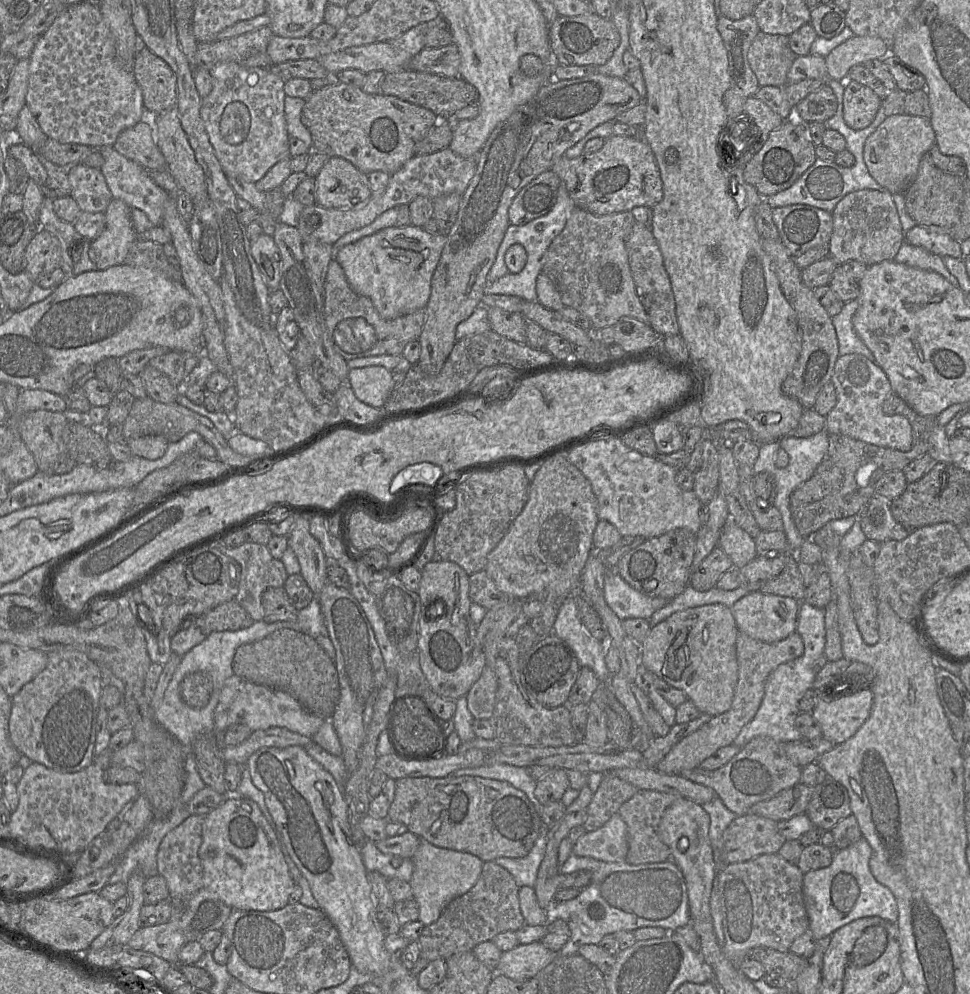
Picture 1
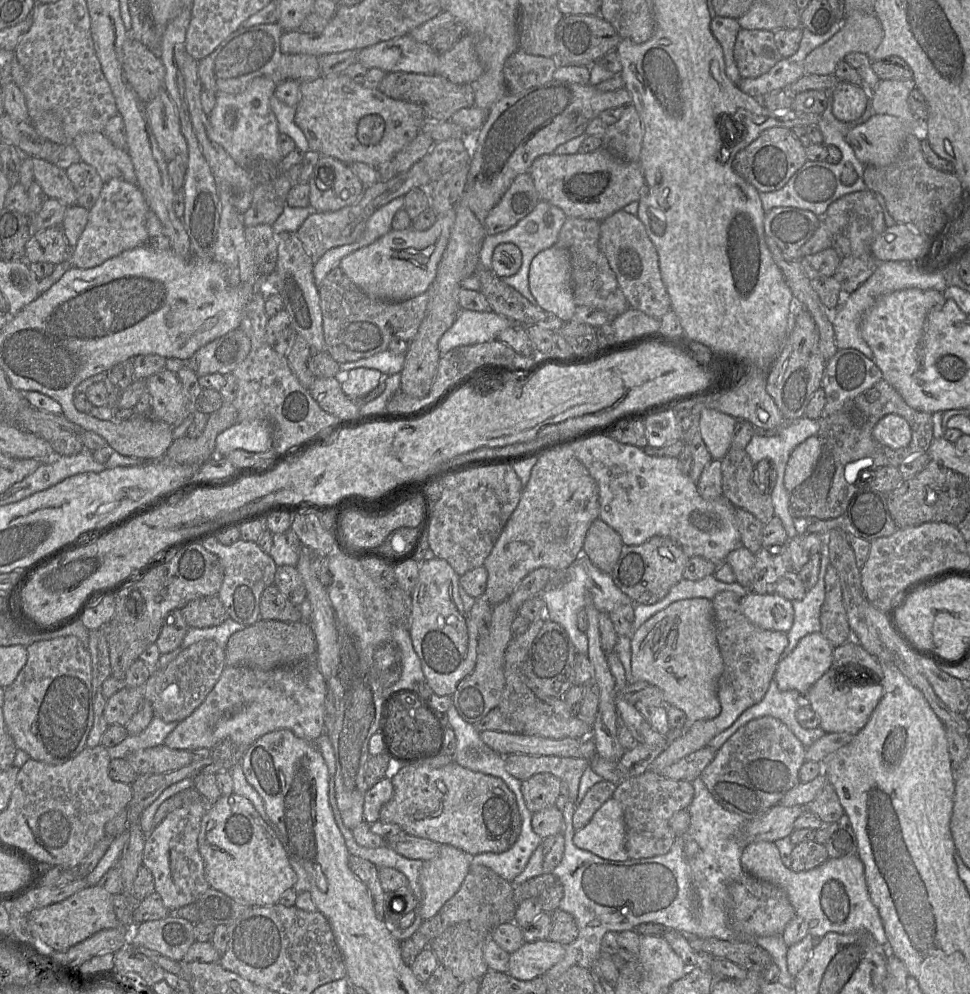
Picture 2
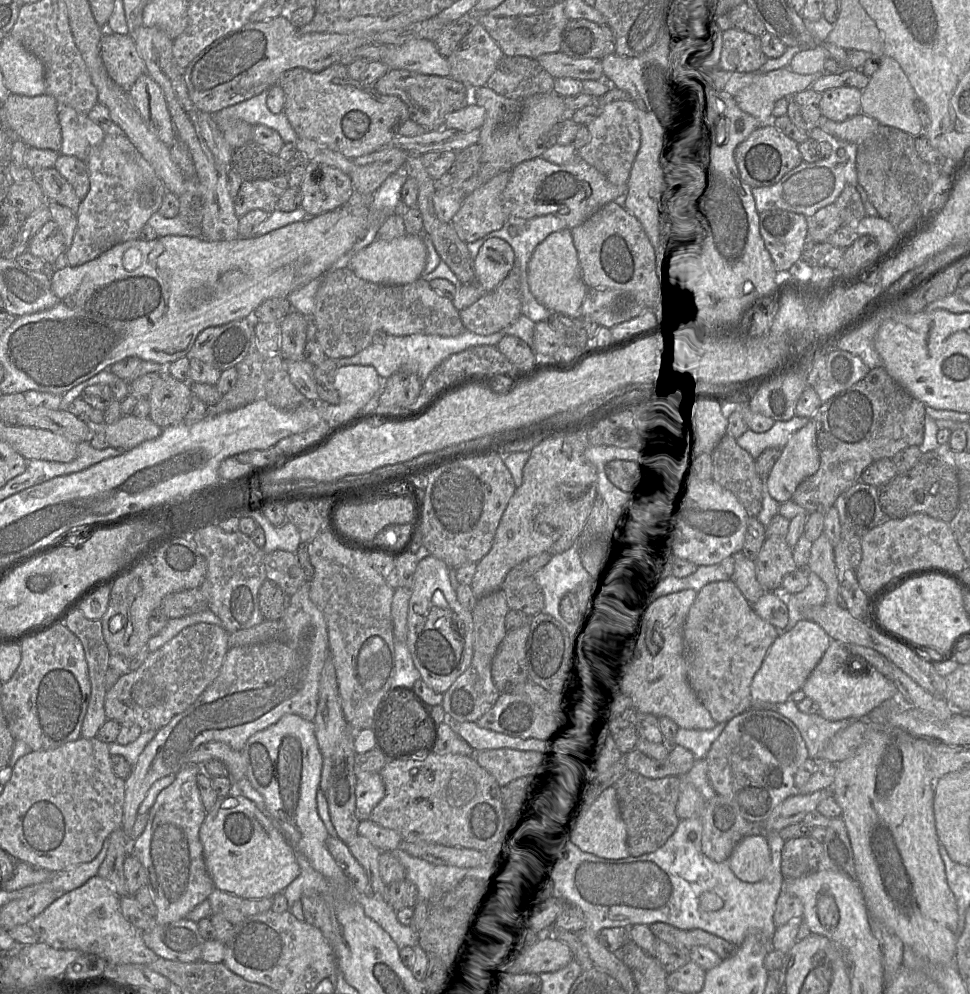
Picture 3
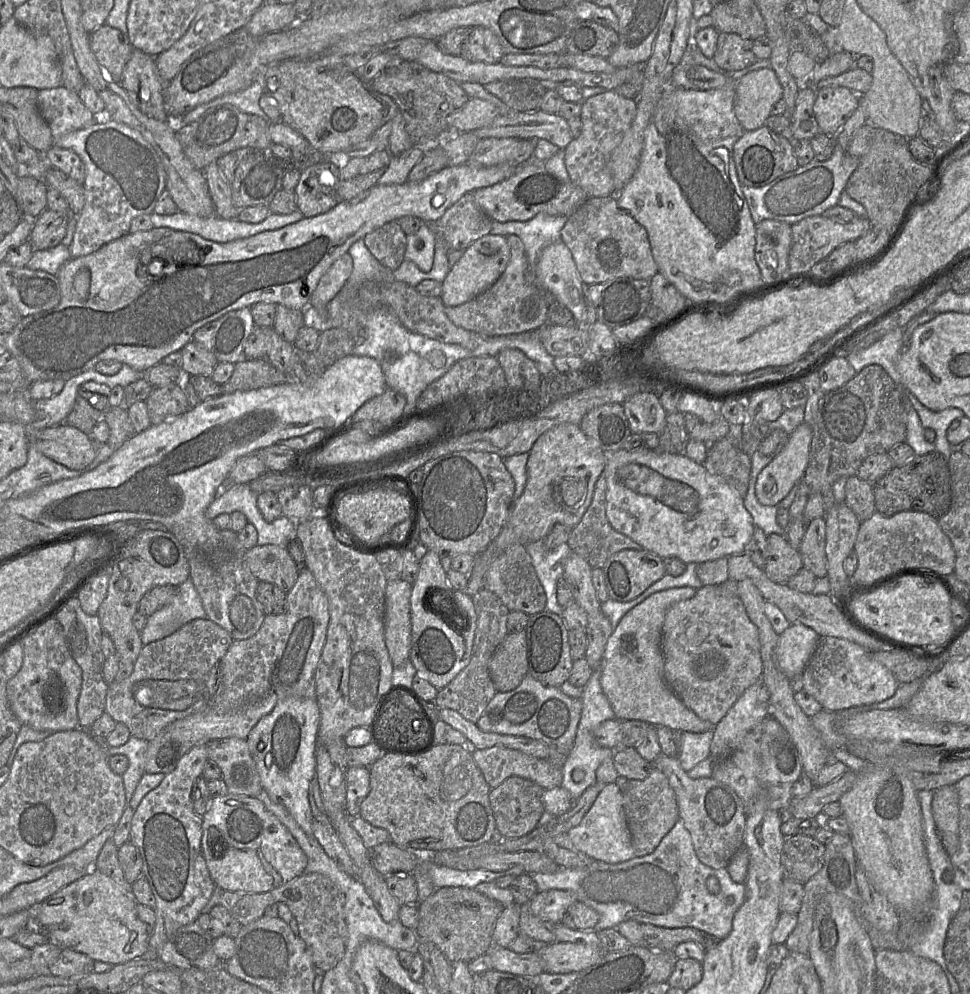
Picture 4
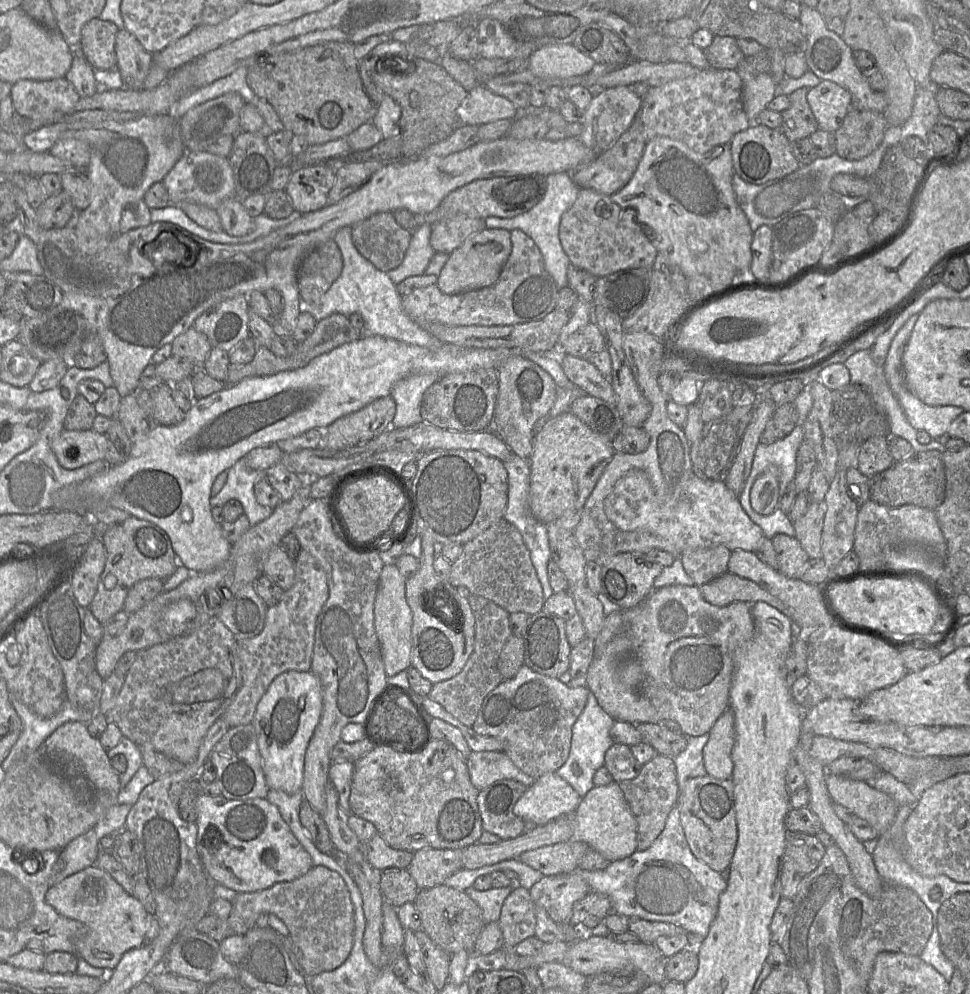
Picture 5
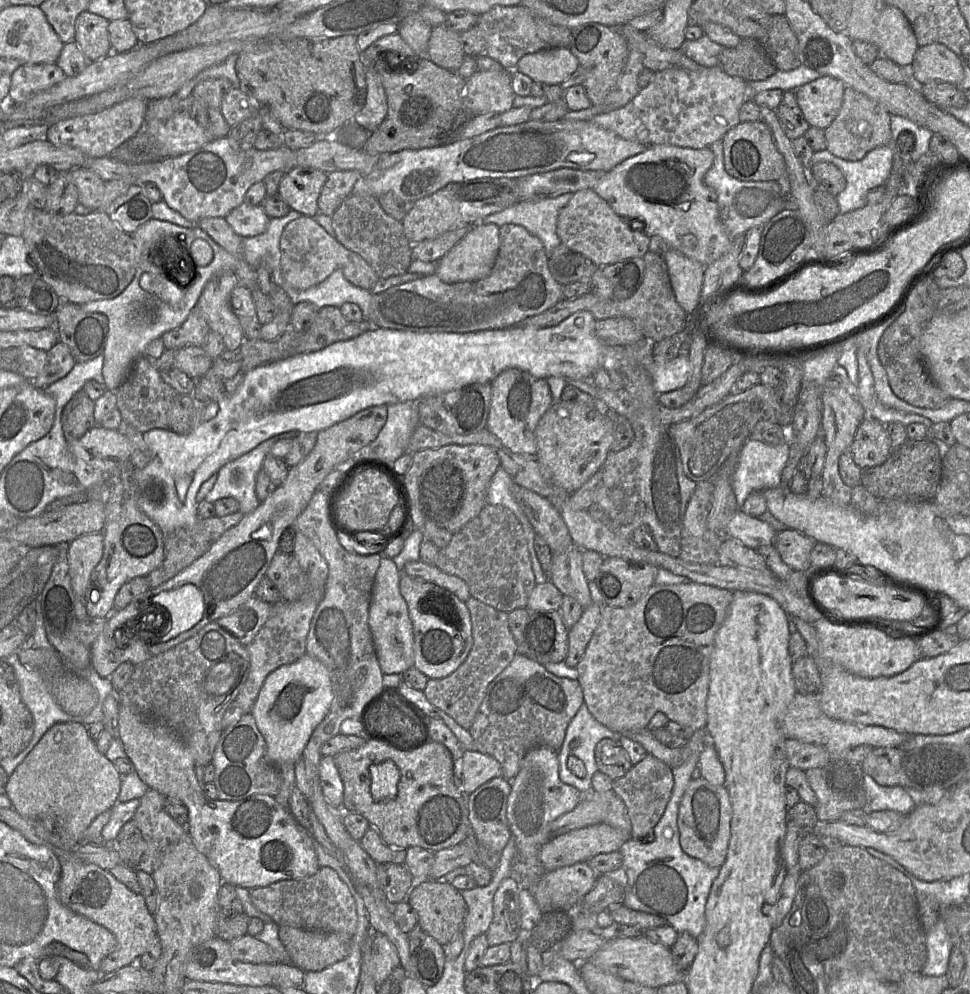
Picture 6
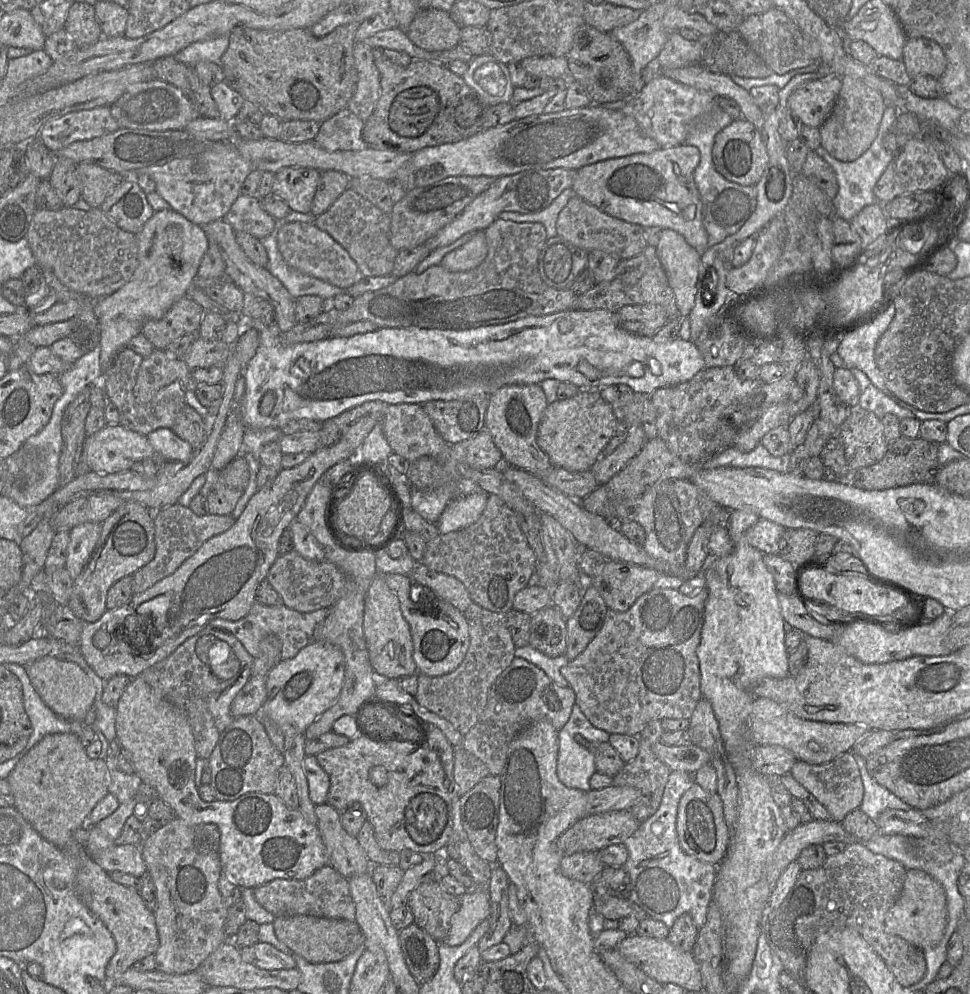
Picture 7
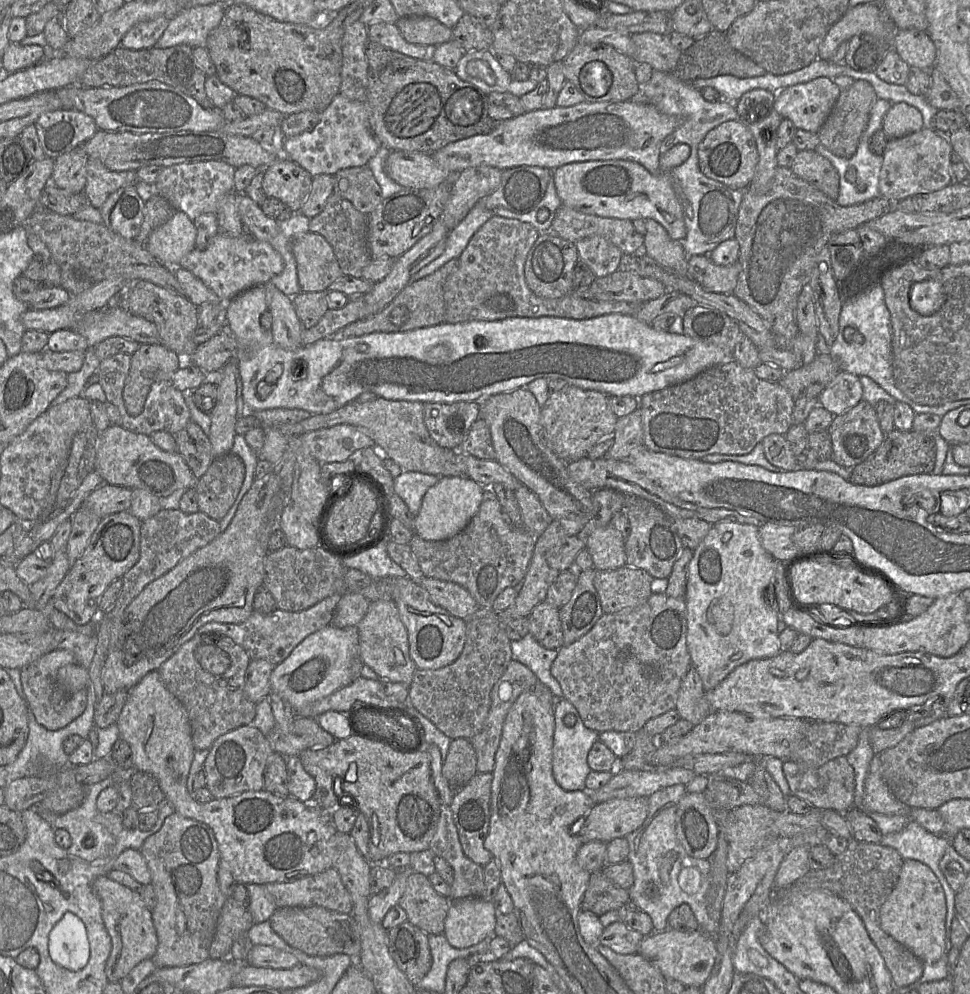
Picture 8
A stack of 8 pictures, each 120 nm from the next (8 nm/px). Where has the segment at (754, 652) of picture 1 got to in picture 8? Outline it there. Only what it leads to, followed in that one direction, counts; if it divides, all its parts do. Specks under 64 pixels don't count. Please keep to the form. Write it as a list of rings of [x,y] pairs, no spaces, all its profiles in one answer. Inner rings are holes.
[[[652,593],[640,606],[614,614],[603,614],[587,634],[558,649],[551,674],[560,684],[563,697],[577,709],[587,728],[598,733],[637,733],[649,720],[676,709],[681,682],[692,666],[686,636],[685,598]]]

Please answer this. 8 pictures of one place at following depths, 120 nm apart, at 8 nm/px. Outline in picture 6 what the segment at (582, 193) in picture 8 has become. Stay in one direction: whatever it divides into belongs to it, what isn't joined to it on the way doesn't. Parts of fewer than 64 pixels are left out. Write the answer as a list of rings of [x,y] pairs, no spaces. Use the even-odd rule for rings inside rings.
[[[666,144],[653,145],[606,172],[593,190],[606,200],[619,216],[636,221],[637,225],[645,229],[644,232],[649,238],[660,236],[670,248],[707,266],[723,256],[732,242],[719,217],[717,195],[704,182],[704,176],[713,162],[714,153],[709,147],[692,149]]]

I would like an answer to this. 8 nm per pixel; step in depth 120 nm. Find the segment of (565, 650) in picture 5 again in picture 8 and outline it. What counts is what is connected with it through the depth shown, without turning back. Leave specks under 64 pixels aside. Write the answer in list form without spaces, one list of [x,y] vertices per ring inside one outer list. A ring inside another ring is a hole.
[[[546,600],[537,605],[528,617],[529,633],[546,649],[564,646],[559,609]]]

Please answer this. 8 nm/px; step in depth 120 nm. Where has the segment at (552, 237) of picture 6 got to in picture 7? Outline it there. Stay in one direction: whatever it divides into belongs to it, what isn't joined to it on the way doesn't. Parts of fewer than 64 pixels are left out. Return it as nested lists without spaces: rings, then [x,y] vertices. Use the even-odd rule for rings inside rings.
[[[565,189],[549,206],[541,211],[534,213],[504,211],[499,214],[498,218],[517,223],[538,222],[544,226],[547,239],[558,236],[556,231],[557,218],[561,210],[566,206],[567,202],[573,197],[573,195],[574,192],[572,189]]]

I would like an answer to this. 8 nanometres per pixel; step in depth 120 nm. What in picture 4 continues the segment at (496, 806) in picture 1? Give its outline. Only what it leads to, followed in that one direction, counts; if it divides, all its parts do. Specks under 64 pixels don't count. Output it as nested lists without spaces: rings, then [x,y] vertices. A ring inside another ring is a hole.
[[[456,744],[432,745],[418,753],[385,752],[369,767],[370,791],[360,807],[360,817],[386,830],[390,842],[400,848],[424,854],[462,849],[491,841],[496,822],[489,801],[492,790],[472,754]]]

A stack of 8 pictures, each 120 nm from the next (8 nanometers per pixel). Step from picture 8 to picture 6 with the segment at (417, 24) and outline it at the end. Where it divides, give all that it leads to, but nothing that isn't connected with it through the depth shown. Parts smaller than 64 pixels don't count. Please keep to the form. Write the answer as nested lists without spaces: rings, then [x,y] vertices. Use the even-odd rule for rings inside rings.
[[[445,24],[432,26],[426,57],[440,67],[457,72],[466,57],[460,33]]]

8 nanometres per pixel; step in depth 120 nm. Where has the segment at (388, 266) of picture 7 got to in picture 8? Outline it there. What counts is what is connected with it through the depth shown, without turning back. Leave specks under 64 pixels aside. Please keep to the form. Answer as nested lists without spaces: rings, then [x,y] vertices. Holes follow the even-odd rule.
[[[332,193],[324,209],[310,219],[309,230],[322,235],[333,248],[339,266],[345,275],[361,277],[364,267],[371,262],[368,246],[368,217],[337,193]]]

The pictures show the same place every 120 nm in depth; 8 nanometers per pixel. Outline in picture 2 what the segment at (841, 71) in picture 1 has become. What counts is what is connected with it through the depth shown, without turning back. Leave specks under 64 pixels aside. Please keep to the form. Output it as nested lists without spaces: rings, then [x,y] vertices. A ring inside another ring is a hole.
[[[854,11],[845,16],[840,30],[827,42],[811,51],[802,62],[805,75],[832,75],[837,64],[852,52],[868,54],[874,51],[883,39],[883,29],[878,18],[872,13]]]

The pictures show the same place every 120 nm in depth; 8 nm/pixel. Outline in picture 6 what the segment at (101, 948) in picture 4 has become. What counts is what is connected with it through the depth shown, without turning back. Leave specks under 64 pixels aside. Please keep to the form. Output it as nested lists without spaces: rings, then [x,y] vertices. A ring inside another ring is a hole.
[[[59,852],[58,858],[61,865],[57,884],[59,901],[73,912],[105,927],[117,940],[117,948],[102,960],[99,971],[110,973],[137,964],[140,956],[157,939],[154,914],[148,910],[142,894],[132,892],[108,870],[79,861],[68,852]]]

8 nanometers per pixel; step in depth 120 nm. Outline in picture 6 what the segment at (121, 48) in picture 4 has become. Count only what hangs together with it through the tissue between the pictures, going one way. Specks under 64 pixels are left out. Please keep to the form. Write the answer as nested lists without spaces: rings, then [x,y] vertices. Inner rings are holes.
[[[86,10],[77,16],[74,27],[74,42],[89,61],[101,59],[112,52],[108,19]]]

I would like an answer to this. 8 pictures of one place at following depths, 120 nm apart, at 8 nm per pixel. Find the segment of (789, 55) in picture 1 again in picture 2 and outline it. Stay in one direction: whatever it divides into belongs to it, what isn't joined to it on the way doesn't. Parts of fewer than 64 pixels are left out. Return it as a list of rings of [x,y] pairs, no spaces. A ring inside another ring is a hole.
[[[749,29],[738,32],[734,60],[742,78],[757,78],[769,72],[782,59],[775,44],[774,32]]]

